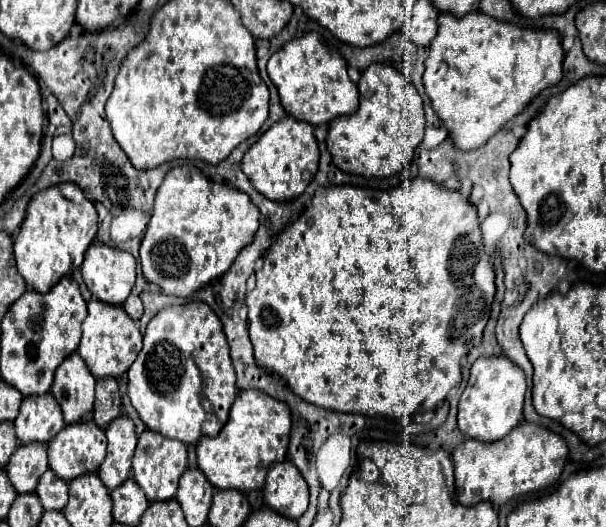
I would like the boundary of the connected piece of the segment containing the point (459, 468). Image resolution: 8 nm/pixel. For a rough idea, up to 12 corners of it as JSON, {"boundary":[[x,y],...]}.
{"boundary":[[521,422],[451,456],[461,504],[553,486],[569,448]]}

